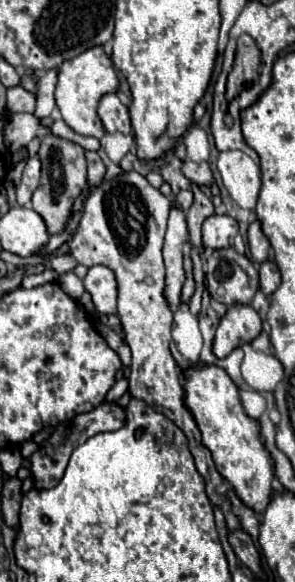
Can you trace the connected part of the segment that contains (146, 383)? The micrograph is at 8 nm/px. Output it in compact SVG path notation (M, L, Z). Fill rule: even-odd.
M136 171L122 173L112 181L104 181L90 193L78 231L70 243L70 253L86 267L104 265L114 271L118 281L118 317L124 329L124 339L132 351L128 391L134 399L142 399L184 431L190 453L196 461L196 469L206 481L206 493L210 501L220 507L226 501L226 493L218 493L218 487L226 481L216 471L210 451L202 445L202 437L192 413L184 407L180 371L170 353L170 327L174 313L164 299L166 269L162 259L168 213L170 199L154 189L146 177Z

